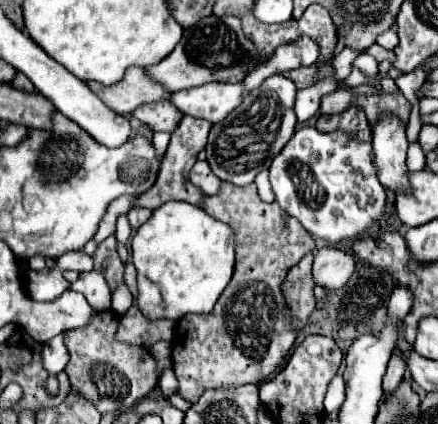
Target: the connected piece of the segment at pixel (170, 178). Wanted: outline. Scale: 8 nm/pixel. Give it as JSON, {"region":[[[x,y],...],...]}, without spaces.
{"region":[[[183,116],[177,130],[171,134],[171,142],[169,142],[169,148],[163,156],[163,164],[161,164],[161,170],[159,170],[159,176],[157,176],[153,188],[147,190],[145,194],[141,194],[139,200],[135,202],[135,206],[145,206],[149,210],[155,210],[169,200],[183,200],[183,202],[189,202],[189,204],[199,204],[201,202],[203,192],[187,180],[187,170],[195,164],[197,154],[205,148],[209,130],[211,130],[211,122],[201,120],[201,118],[193,118],[193,116]]]}

